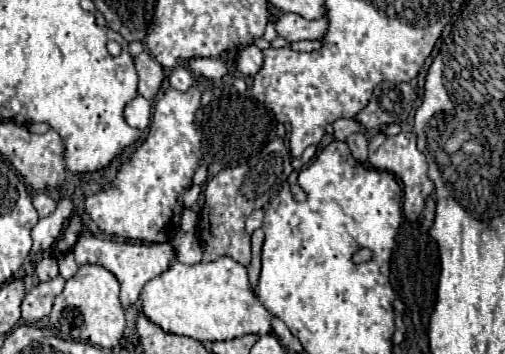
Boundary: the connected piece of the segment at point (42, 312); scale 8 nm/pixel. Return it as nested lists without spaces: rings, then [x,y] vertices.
[[[57,275],[51,281],[39,283],[37,287],[33,287],[21,303],[21,319],[25,323],[35,323],[43,317],[47,317],[51,313],[53,307],[53,299],[63,291],[65,287],[65,279],[61,275]]]

